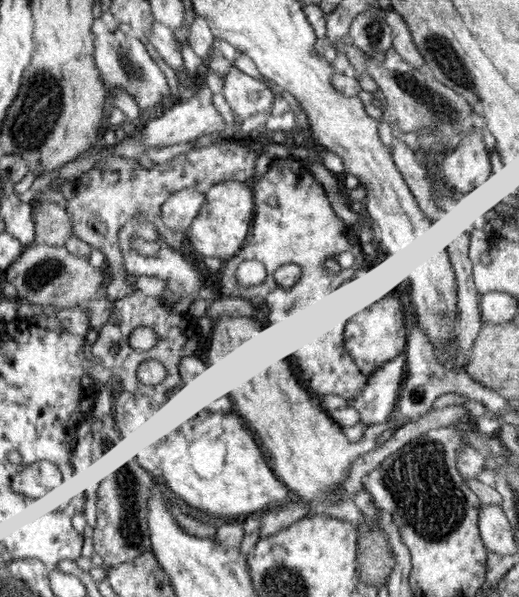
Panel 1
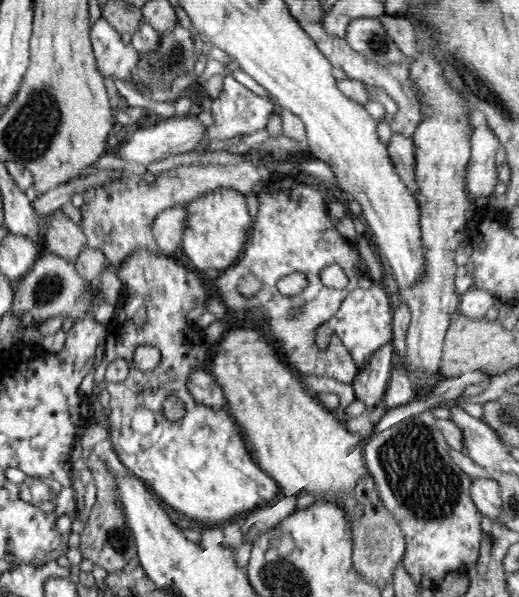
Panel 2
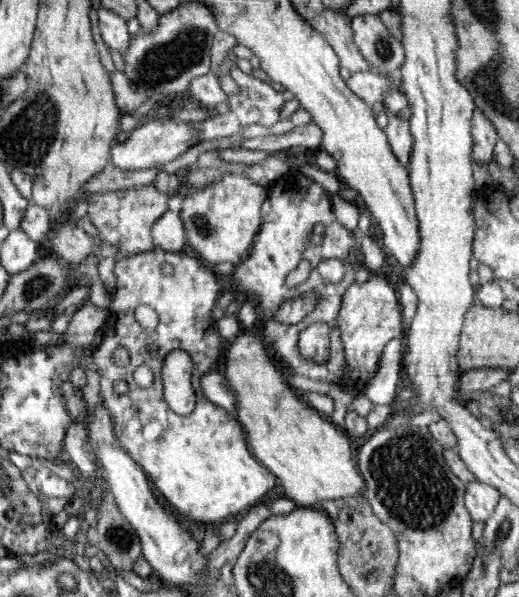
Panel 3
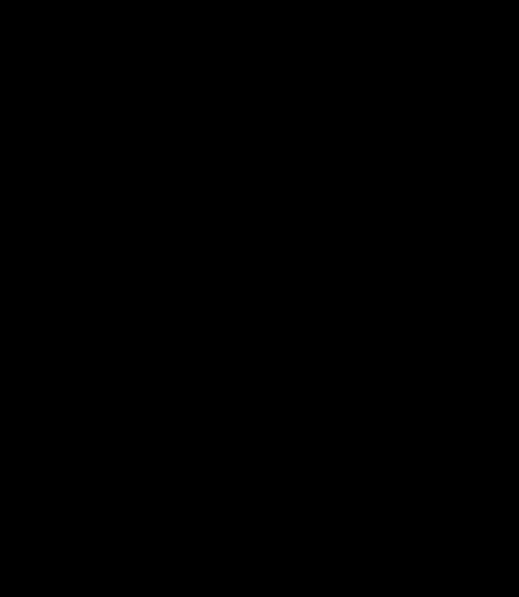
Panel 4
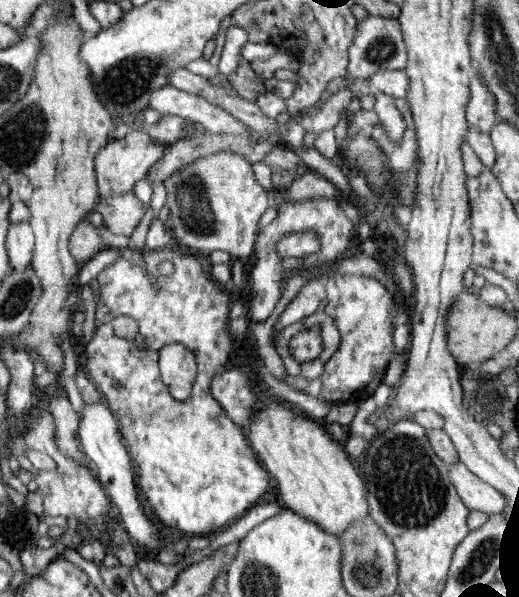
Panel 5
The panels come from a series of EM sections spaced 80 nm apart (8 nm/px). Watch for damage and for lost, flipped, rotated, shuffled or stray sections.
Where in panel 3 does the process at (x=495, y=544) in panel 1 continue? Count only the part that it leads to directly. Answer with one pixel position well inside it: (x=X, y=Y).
(x=481, y=500)

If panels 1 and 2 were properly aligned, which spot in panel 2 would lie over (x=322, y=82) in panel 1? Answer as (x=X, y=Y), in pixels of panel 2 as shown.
(x=317, y=90)

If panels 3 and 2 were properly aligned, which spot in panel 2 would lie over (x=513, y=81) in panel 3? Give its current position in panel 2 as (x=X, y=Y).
(x=518, y=83)

